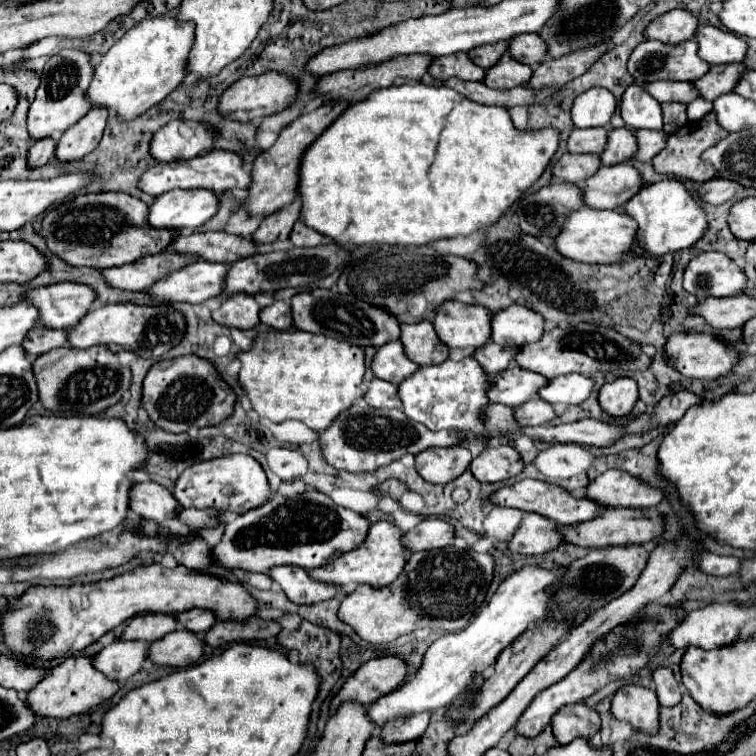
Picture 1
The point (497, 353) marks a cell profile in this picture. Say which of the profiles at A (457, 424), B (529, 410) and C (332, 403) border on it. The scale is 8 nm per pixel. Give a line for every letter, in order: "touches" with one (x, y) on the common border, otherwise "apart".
A: touches (481, 366)
B: apart
C: apart

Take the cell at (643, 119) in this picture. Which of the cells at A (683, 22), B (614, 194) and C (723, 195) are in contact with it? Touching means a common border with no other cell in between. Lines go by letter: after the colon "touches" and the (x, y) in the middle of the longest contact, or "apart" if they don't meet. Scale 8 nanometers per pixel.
A: apart
B: apart
C: apart

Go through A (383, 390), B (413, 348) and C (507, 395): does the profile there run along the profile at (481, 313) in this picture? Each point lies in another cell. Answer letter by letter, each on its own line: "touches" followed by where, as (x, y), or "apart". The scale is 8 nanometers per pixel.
A: apart
B: touches (438, 334)
C: apart

